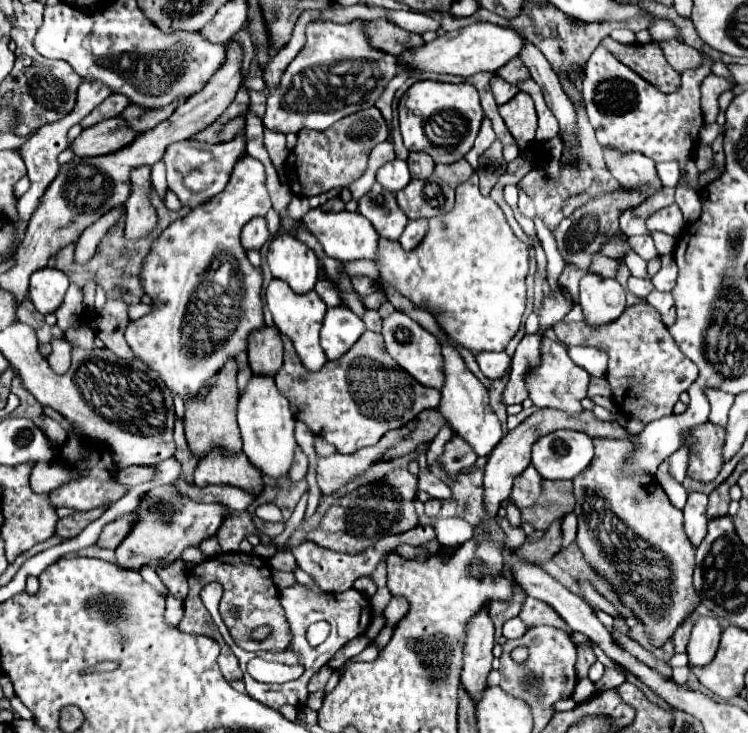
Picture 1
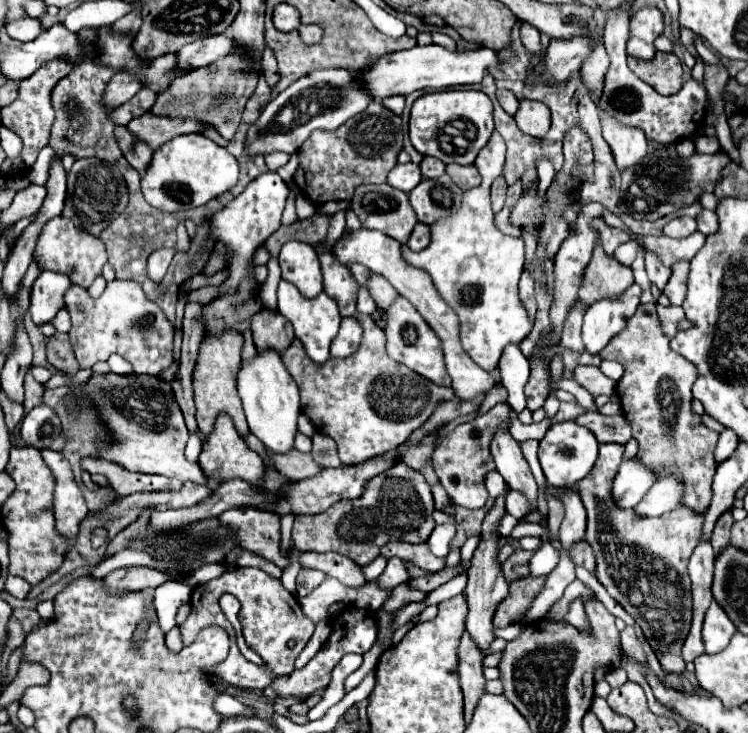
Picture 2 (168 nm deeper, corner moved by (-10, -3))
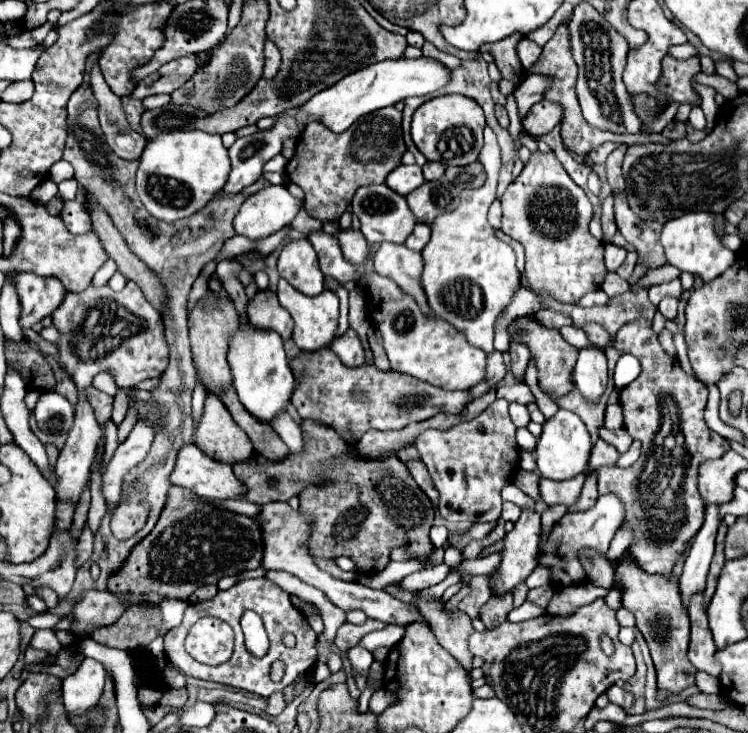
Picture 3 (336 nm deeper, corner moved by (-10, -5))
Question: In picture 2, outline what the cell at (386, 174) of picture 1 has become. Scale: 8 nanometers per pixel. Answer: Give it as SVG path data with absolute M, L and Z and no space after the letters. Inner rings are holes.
M414 163L396 165L396 167L388 173L388 185L392 185L394 189L400 189L400 191L404 191L404 193L410 193L420 181L422 181L420 167L414 165Z

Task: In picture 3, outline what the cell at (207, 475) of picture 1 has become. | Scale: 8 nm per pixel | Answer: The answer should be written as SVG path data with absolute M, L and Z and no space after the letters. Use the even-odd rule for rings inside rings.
M208 395L194 443L212 459L236 465L254 455L248 435L234 423L230 411L216 395Z

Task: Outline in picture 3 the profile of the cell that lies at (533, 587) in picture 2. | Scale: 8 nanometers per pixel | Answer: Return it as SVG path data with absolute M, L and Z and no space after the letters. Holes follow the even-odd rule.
M504 595L504 599L490 597L490 601L480 609L480 619L488 629L494 629L506 621L506 615L512 611L512 607L512 595Z

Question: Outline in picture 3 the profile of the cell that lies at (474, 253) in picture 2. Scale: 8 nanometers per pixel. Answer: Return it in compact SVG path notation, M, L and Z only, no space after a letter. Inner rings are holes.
M490 127L484 131L484 147L478 161L486 169L486 183L480 189L464 189L456 211L444 213L432 223L432 237L422 249L422 287L436 317L452 323L470 345L492 353L496 323L518 287L522 287L522 273L516 269L514 249L494 235L494 229L486 219L488 207L496 199L496 183L502 165L500 145Z

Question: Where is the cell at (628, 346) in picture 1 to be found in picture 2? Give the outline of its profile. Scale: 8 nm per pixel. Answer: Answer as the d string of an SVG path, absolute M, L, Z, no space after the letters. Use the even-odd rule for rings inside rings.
M638 305L626 327L612 337L600 351L602 359L620 361L626 369L616 393L620 397L624 417L632 427L632 437L638 437L638 461L656 469L658 477L676 477L684 485L682 505L694 513L704 513L712 497L714 477L714 447L718 433L708 429L700 415L692 411L692 385L696 367L670 349L670 339L660 333L656 305Z

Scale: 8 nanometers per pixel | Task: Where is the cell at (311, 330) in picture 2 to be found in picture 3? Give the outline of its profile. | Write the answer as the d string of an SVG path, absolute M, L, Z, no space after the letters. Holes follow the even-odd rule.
M280 279L276 295L280 299L280 305L294 319L294 335L292 335L292 339L302 351L316 351L320 347L330 345L330 341L336 337L336 331L338 331L338 297L332 291L326 289L316 297L306 297L304 293L296 291L288 281Z

